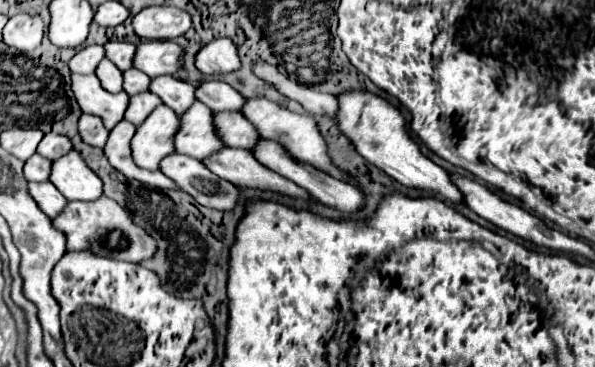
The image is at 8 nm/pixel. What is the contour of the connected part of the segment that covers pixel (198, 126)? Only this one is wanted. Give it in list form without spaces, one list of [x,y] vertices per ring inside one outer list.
[[[196,101],[190,111],[180,117],[182,123],[174,135],[174,151],[194,159],[204,159],[224,145],[214,133],[212,111],[204,103]]]

